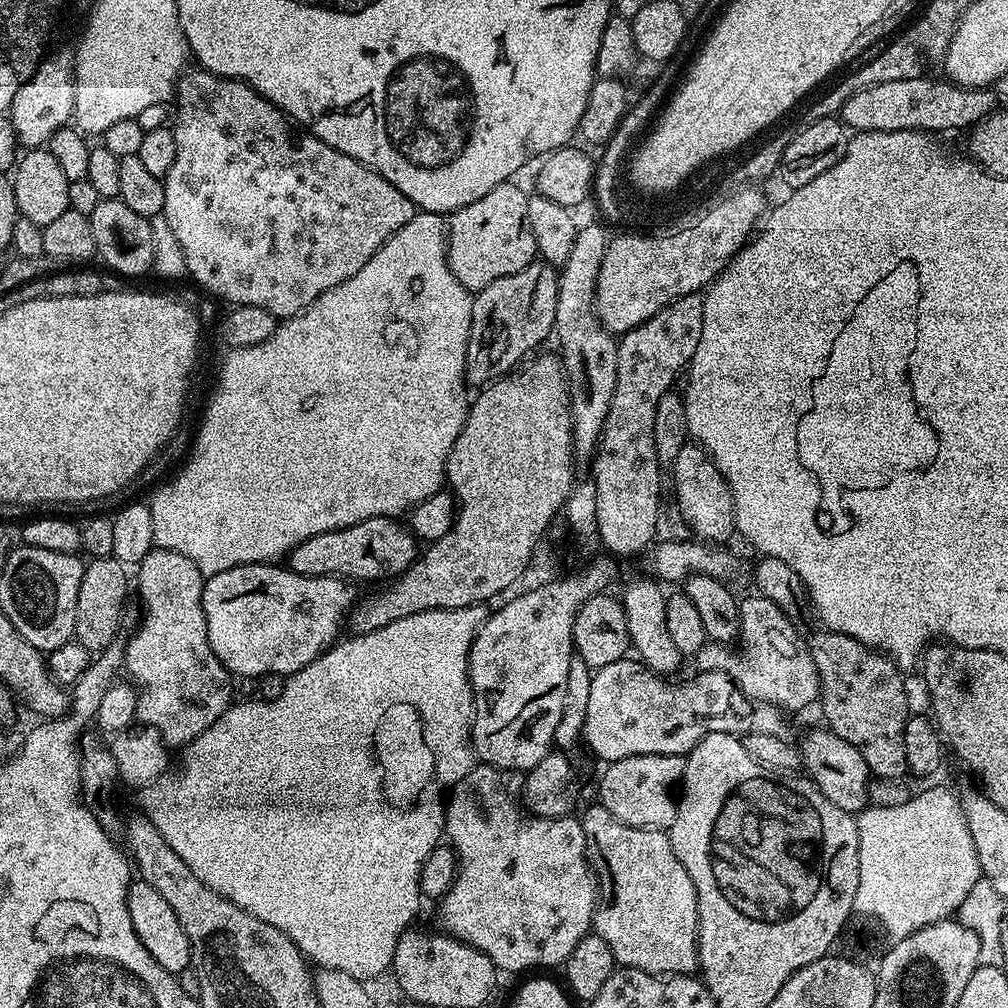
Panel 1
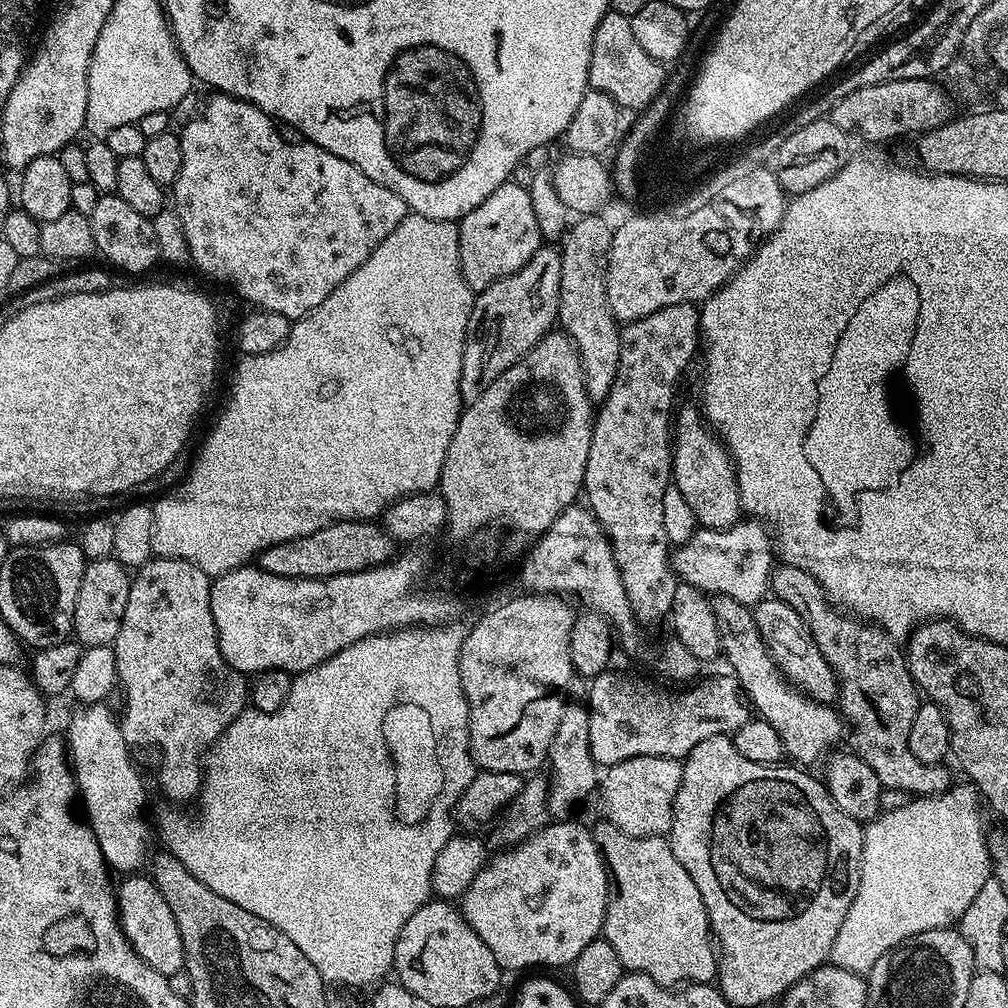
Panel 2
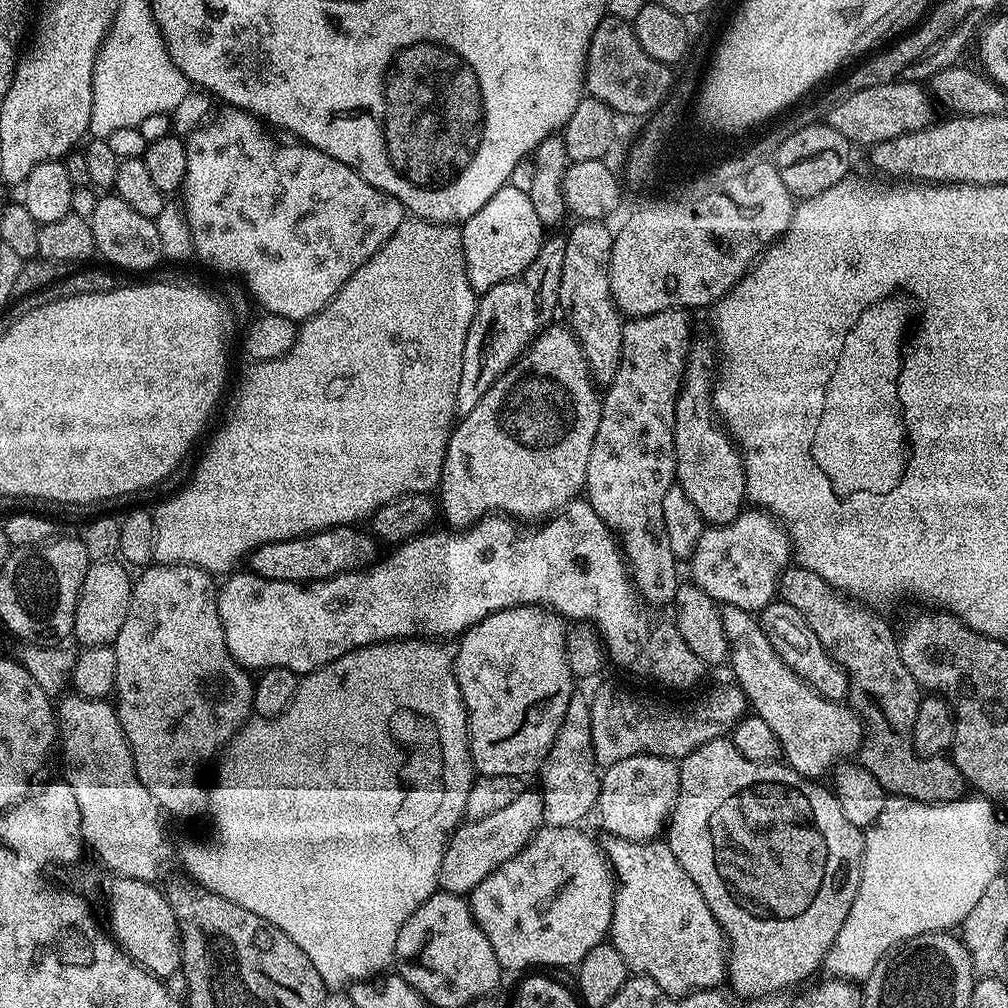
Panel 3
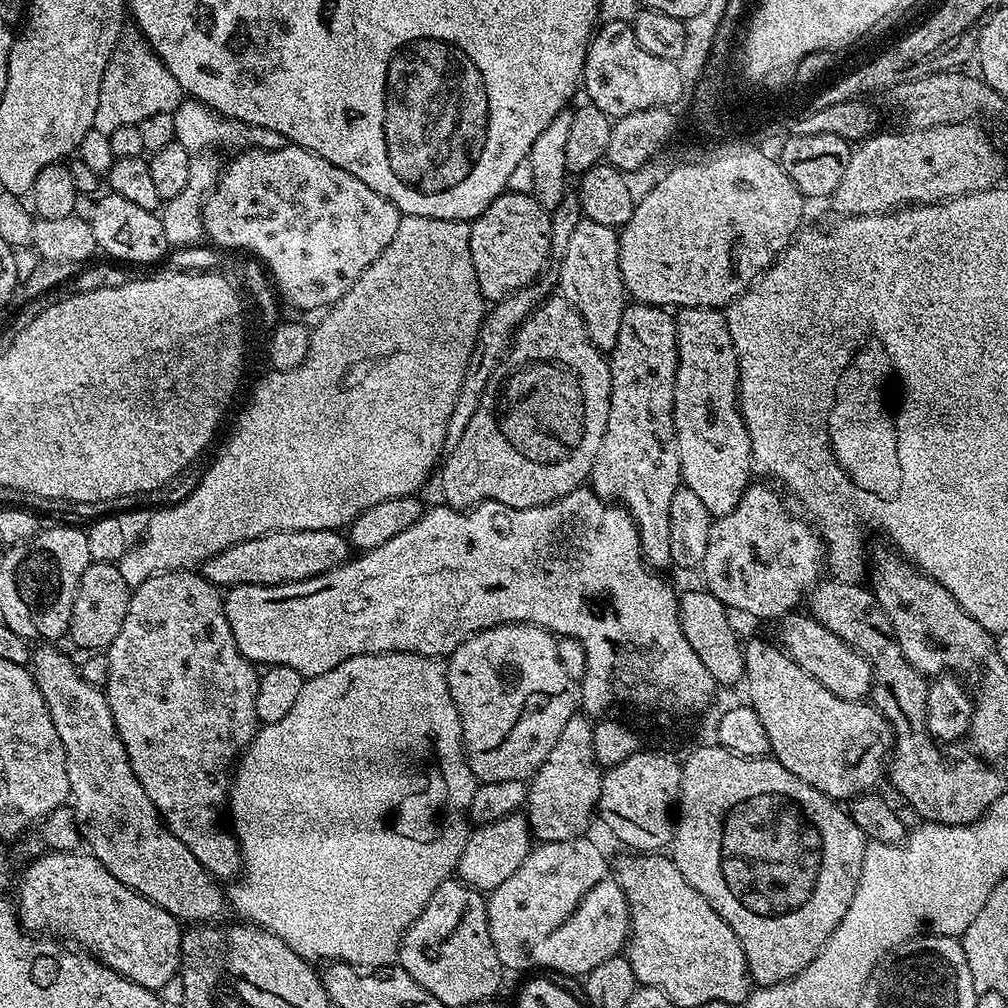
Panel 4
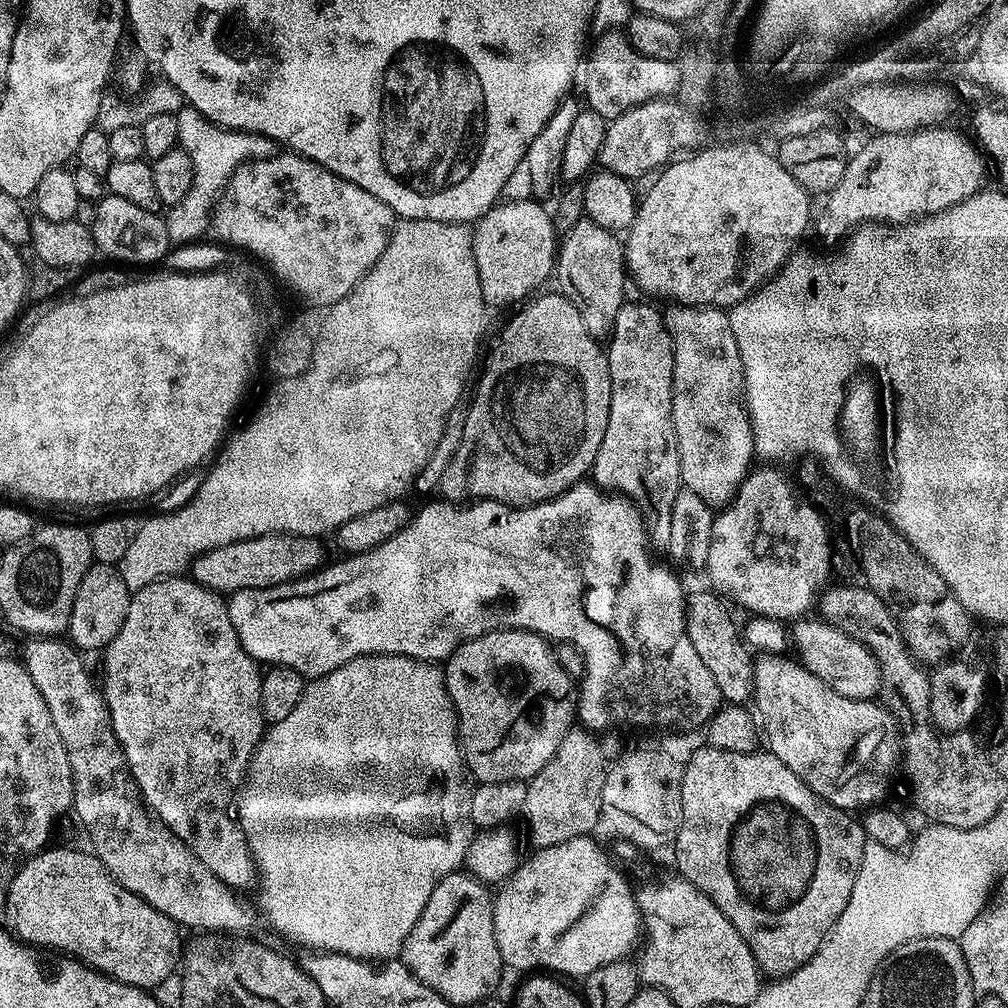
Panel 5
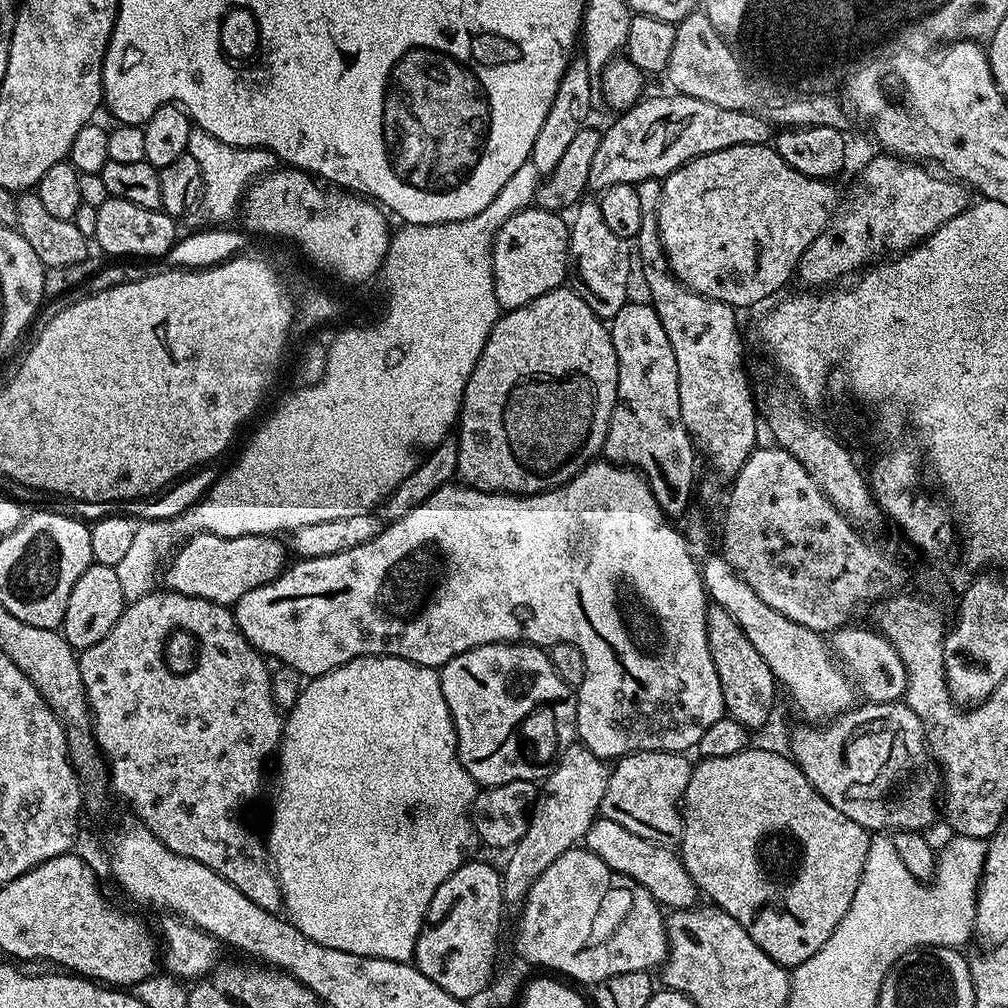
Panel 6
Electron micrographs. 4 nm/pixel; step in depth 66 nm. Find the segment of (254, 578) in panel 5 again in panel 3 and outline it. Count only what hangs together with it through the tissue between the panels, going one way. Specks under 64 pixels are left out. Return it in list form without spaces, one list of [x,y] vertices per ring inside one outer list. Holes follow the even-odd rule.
[[[356,526],[324,528],[307,536],[295,536],[289,540],[275,540],[253,548],[247,557],[247,567],[255,576],[278,582],[307,584],[310,580],[328,580],[344,572],[367,569],[377,559],[377,541],[367,531],[359,532]]]

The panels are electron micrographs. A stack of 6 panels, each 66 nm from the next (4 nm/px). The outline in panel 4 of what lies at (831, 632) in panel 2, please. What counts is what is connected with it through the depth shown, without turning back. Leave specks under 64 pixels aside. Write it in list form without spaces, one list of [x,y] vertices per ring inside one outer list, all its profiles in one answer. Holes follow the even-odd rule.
[[[840,578],[821,579],[807,593],[806,605],[807,611],[818,623],[826,626],[826,630],[868,657],[875,679],[888,687],[884,700],[875,701],[874,704],[888,719],[894,737],[890,759],[886,764],[887,779],[888,776],[892,779],[897,794],[918,815],[924,816],[920,818],[925,821],[933,824],[972,824],[1006,791],[1006,784],[992,769],[995,767],[985,763],[971,747],[960,742],[941,747],[933,740],[926,726],[924,699],[896,700],[903,684],[908,688],[915,686],[918,674],[897,655],[896,636],[884,609],[877,604],[875,596],[865,585],[863,588],[856,583],[860,582],[845,582]]]

